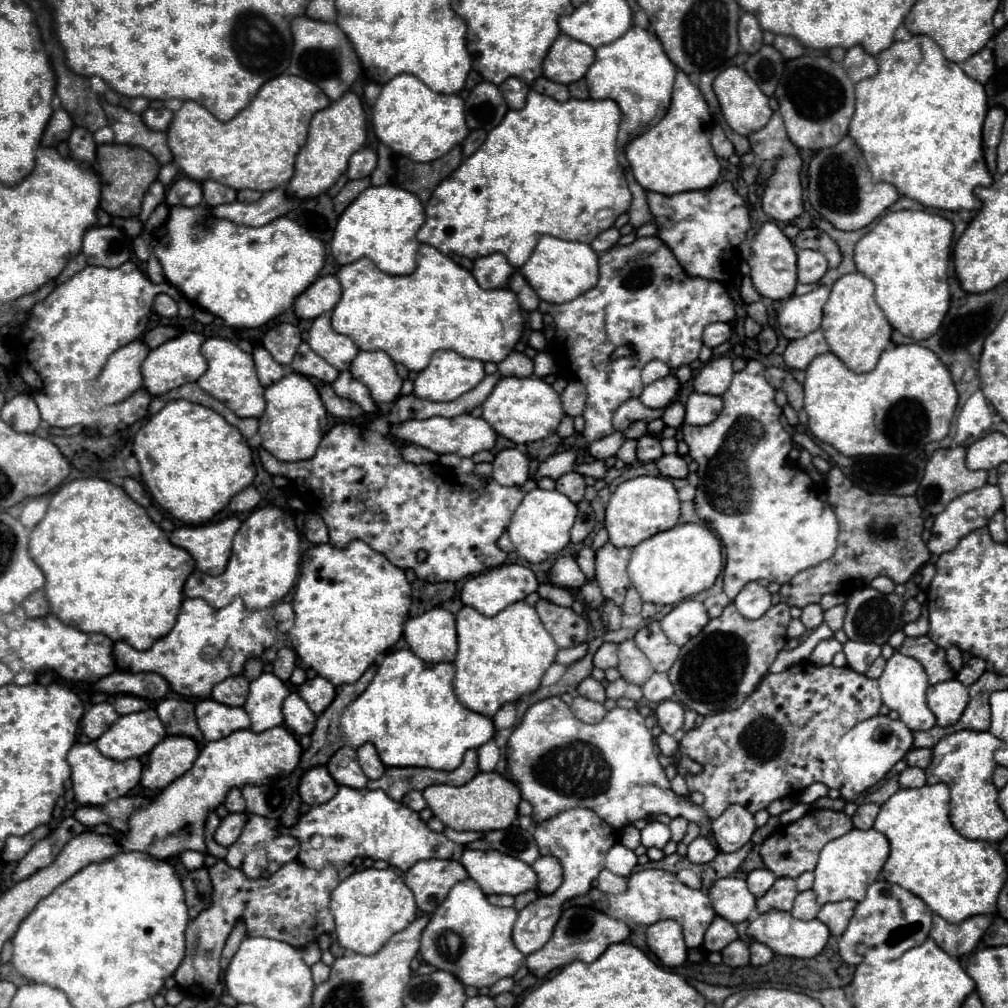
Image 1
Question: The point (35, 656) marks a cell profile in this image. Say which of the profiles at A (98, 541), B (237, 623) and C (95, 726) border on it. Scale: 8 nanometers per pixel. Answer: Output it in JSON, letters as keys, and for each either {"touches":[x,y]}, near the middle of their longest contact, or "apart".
{"A":{"touches":[80,629]},"B":{"touches":[112,653]},"C":"apart"}

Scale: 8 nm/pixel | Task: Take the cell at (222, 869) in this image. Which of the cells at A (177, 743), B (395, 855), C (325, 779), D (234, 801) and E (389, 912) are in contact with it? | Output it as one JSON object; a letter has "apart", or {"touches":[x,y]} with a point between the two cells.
{"A":"apart","B":{"touches":[316,868]},"C":"apart","D":"apart","E":{"touches":[329,908]}}

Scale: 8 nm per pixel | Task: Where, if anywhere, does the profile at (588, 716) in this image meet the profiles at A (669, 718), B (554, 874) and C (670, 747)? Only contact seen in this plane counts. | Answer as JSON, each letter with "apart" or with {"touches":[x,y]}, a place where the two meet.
{"A":"apart","B":"apart","C":"apart"}

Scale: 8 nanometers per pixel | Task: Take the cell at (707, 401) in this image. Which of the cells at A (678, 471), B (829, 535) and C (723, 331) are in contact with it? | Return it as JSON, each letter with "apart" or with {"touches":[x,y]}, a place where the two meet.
{"A":"apart","B":{"touches":[709,422]},"C":"apart"}

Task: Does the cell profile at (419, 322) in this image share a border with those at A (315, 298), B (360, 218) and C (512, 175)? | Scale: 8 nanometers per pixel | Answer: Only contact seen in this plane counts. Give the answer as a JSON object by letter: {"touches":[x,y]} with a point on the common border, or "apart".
{"A":{"touches":[341,292]},"B":{"touches":[381,269]},"C":{"touches":[435,248]}}

